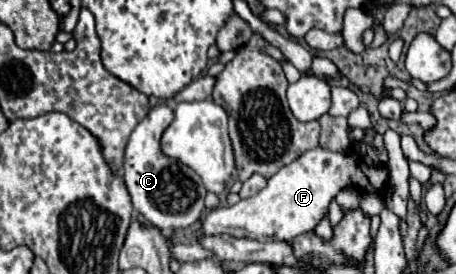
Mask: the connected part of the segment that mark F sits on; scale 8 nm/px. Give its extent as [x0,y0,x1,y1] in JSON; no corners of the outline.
[202,147,388,241]

